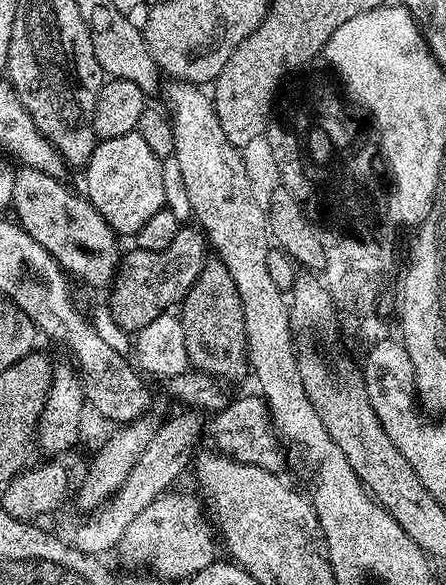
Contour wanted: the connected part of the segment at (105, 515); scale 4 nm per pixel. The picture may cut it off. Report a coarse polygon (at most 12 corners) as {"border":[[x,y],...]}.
{"border":[[197,410],[158,427],[123,486],[78,526],[75,547],[102,554],[187,472],[203,436]]}

